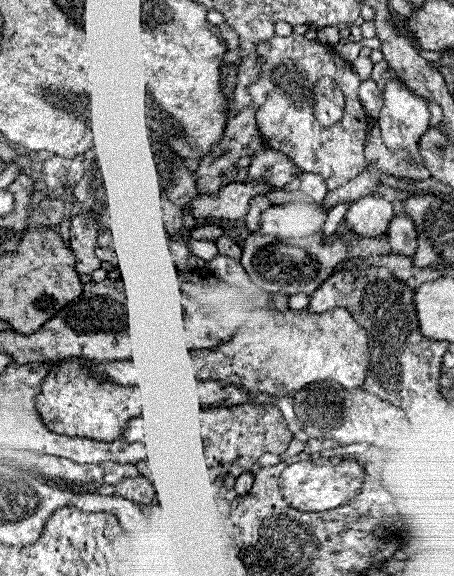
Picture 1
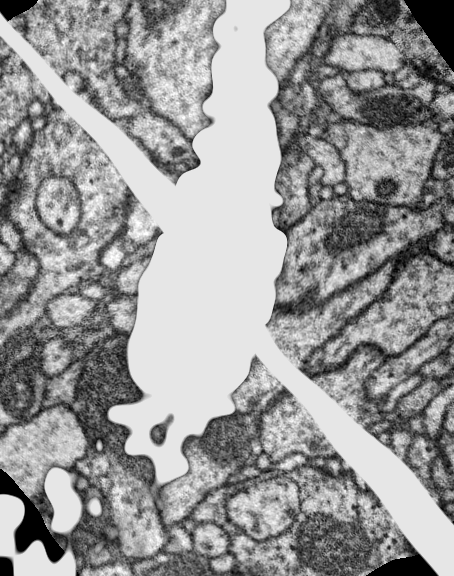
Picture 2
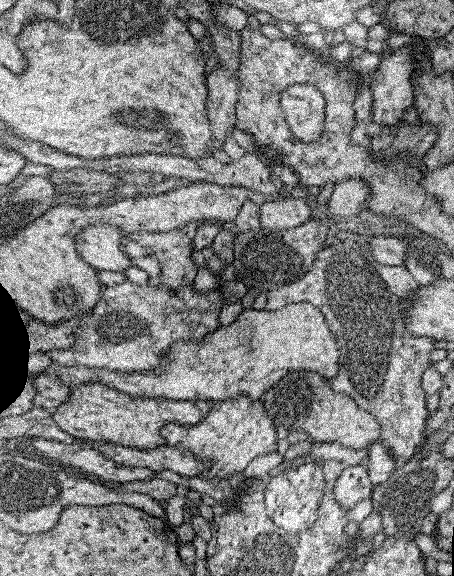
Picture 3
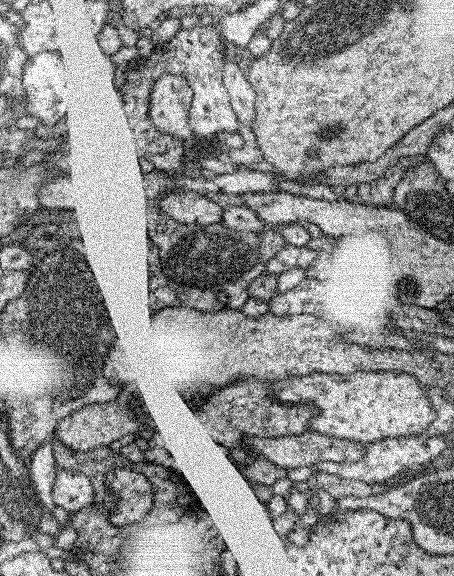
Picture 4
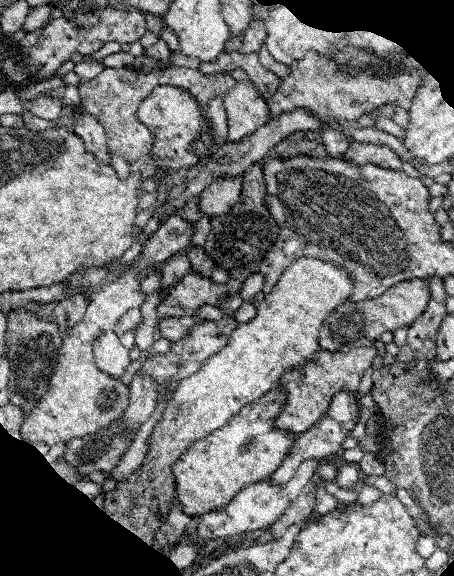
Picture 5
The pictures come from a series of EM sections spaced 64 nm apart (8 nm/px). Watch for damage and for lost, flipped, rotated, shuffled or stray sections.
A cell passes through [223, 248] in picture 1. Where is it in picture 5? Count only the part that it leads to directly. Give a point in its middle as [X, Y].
[199, 263]

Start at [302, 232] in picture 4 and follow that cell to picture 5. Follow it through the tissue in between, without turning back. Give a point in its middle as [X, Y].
[177, 267]

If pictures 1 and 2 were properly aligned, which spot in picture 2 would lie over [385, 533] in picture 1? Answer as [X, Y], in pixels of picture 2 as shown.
[262, 572]

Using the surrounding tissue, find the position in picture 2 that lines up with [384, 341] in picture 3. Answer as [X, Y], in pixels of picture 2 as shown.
[112, 443]

